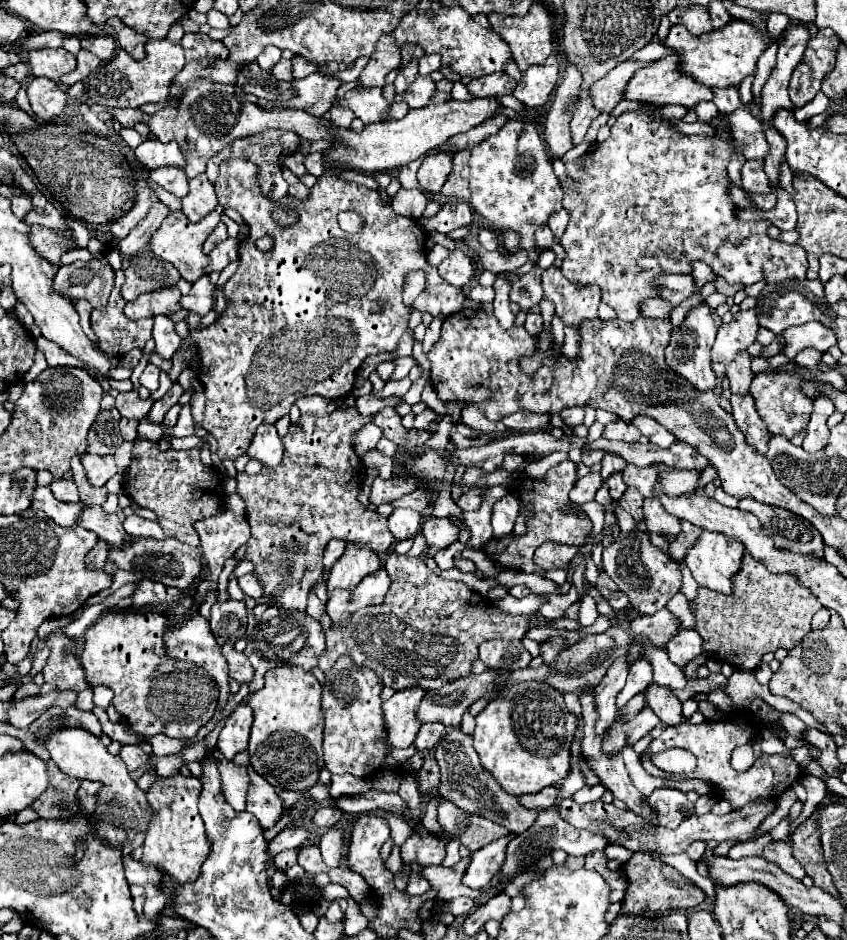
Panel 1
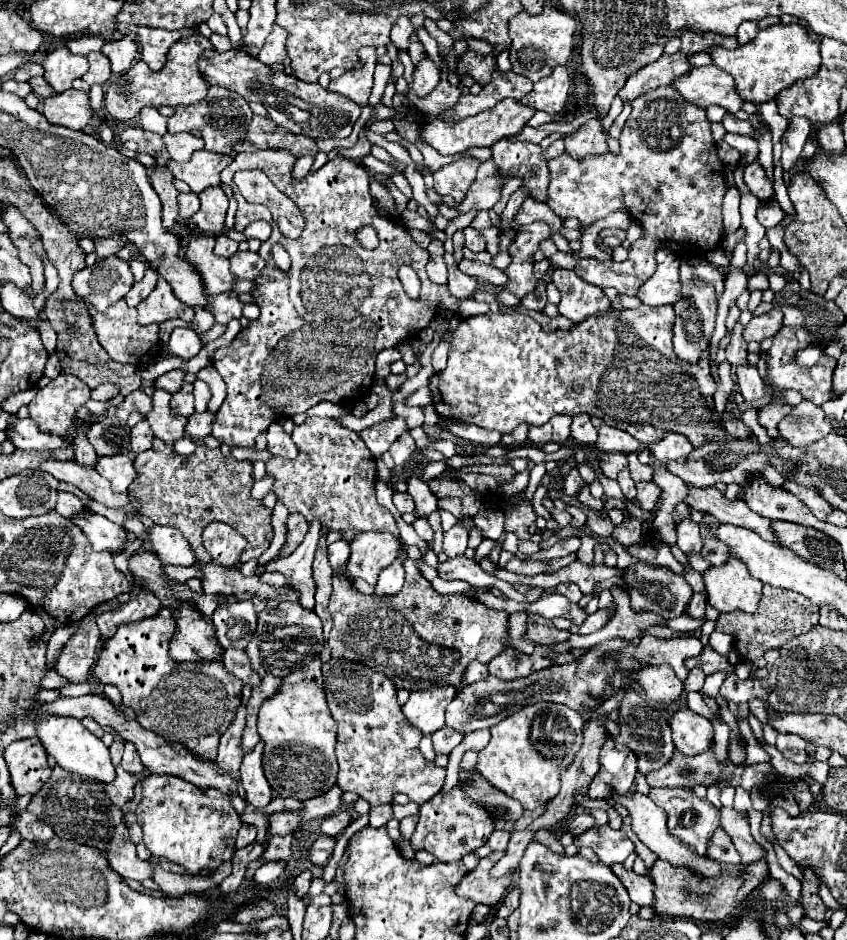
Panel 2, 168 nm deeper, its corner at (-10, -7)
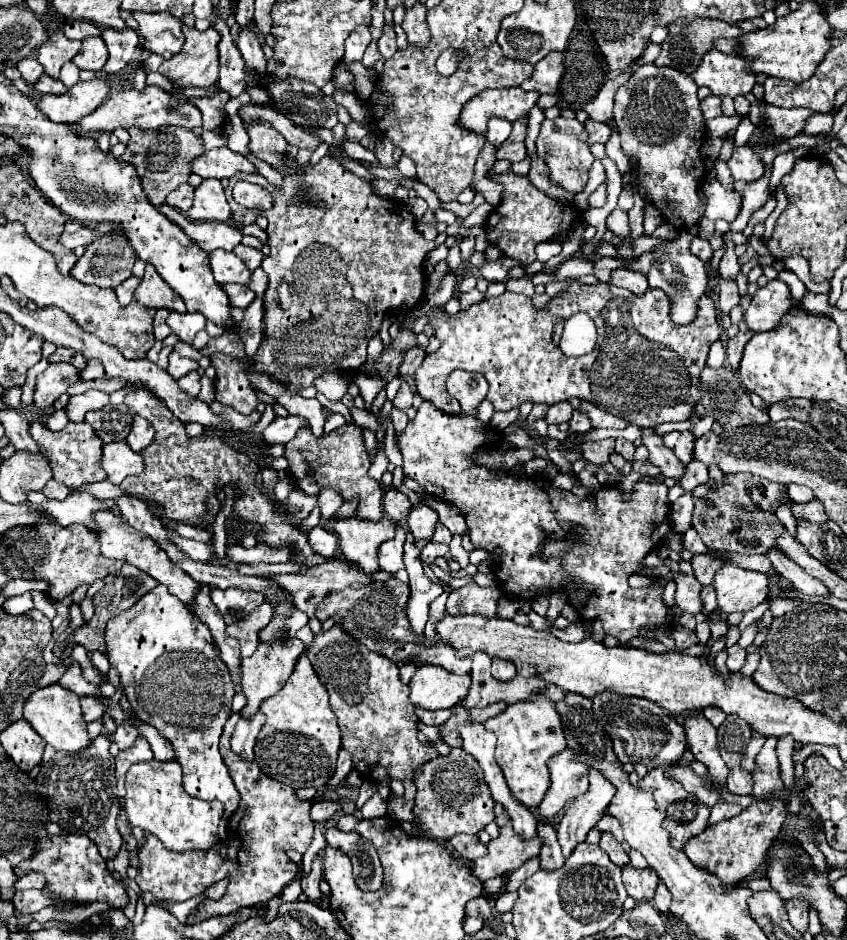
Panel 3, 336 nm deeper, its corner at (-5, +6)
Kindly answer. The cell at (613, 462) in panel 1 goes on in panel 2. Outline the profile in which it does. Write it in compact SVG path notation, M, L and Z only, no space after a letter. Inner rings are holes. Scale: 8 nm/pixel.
M600 454L600 470L606 478L616 478L618 472L622 468L628 466L628 460L626 460L626 454Z

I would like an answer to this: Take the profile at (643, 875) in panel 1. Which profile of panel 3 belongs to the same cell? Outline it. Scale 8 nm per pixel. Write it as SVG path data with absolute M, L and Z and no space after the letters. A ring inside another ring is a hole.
M781 797L759 799L753 801L747 809L743 809L739 815L709 825L703 833L693 837L683 847L683 851L687 853L687 857L691 857L695 865L715 873L725 887L733 887L763 863L763 853L767 853L771 841L779 835L785 817L787 817L787 807Z

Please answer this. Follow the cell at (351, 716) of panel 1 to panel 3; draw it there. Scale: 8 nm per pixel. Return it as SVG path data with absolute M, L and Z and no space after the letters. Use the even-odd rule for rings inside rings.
M331 627L315 635L313 643L307 649L307 657L331 695L331 709L339 719L339 729L343 733L343 749L353 755L353 765L363 777L371 777L375 781L387 779L413 779L413 773L419 765L437 757L437 751L429 745L423 745L417 739L417 717L413 711L413 703L409 701L409 685L399 679L399 665L379 653L369 651L365 645L349 637L341 627Z

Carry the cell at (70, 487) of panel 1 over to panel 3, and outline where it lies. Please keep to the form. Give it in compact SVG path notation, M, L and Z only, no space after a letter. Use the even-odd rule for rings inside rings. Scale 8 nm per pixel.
M49 479L49 483L43 487L43 495L45 497L49 497L49 499L63 499L63 497L67 497L67 487L63 485L63 483L59 483L59 481L55 481L55 479Z

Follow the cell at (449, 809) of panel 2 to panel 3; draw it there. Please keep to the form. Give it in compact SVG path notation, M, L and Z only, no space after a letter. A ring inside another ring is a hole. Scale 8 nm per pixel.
M461 747L451 749L447 757L435 757L415 769L415 815L419 819L419 831L431 839L451 839L457 833L477 835L489 825L495 815L495 801L483 781L483 771L475 757L465 753Z

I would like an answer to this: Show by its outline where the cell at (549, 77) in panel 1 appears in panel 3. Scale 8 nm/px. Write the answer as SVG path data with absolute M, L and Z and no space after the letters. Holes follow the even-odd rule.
M549 53L537 65L533 75L521 85L523 91L539 91L553 95L557 91L559 79L565 73L564 54Z

